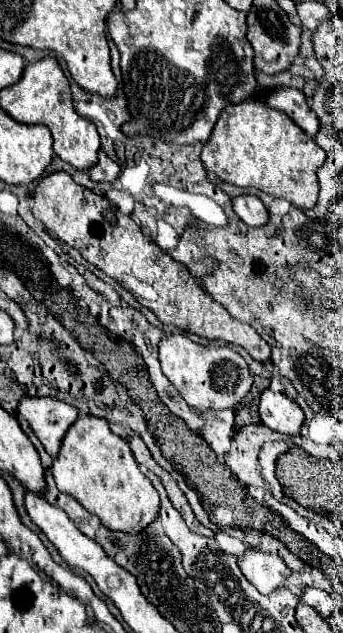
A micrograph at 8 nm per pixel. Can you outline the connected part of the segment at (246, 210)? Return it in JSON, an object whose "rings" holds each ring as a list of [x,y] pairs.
{"rings":[[[239,195],[233,199],[233,209],[249,227],[263,227],[269,221],[269,211],[257,195]]]}

